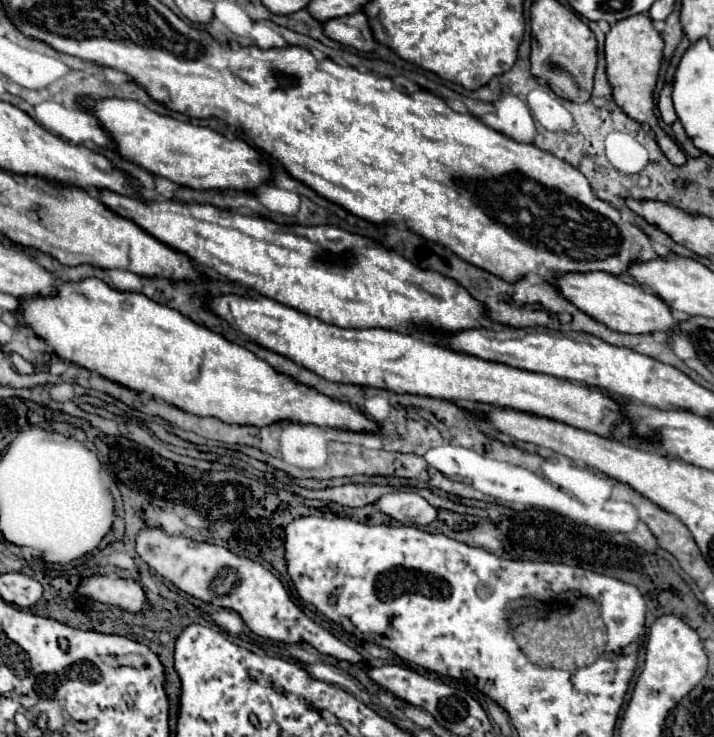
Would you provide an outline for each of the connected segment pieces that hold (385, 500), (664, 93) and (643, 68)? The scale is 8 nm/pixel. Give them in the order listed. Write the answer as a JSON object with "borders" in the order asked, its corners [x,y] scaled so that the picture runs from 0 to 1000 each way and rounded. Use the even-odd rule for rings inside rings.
{"borders":[[[[546,669],[527,680],[535,696],[543,701],[566,710],[566,712],[599,712],[611,704],[613,691],[605,688],[594,674],[585,669]]],[[[933,115],[933,118],[924,123],[924,132],[922,132],[922,148],[924,148],[924,156],[927,156],[930,167],[941,170],[941,167],[947,164],[947,153],[944,153],[941,134],[938,134],[938,115]]],[[[896,18],[896,20],[880,23],[880,26],[871,26],[871,28],[860,31],[854,37],[854,42],[849,45],[849,58],[846,58],[849,102],[852,102],[852,110],[857,115],[857,134],[863,137],[863,142],[882,161],[888,161],[894,167],[902,167],[902,170],[908,170],[916,178],[919,194],[924,197],[927,208],[933,210],[933,216],[941,224],[958,224],[961,221],[958,205],[924,175],[922,161],[916,156],[913,123],[916,123],[916,115],[919,115],[922,94],[924,94],[927,64],[930,64],[930,56],[927,56],[924,45],[913,37],[913,28],[908,26],[908,20]]]]}

